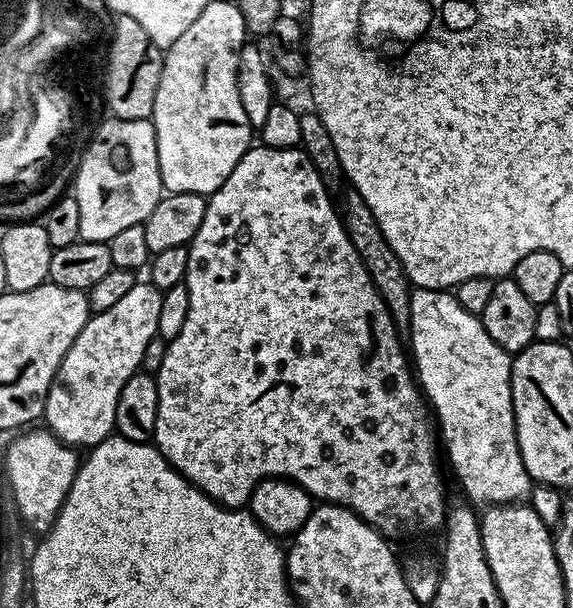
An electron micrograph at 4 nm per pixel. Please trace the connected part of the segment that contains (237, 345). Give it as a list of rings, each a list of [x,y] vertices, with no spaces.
[[[250,147],[242,155],[240,162],[230,171],[226,183],[218,187],[216,192],[208,197],[206,207],[206,219],[202,219],[202,227],[194,235],[191,245],[188,246],[190,263],[184,276],[184,283],[190,295],[190,311],[186,311],[186,323],[182,323],[182,331],[174,340],[167,342],[162,367],[155,373],[156,386],[158,387],[158,419],[156,420],[156,436],[154,444],[160,450],[160,454],[166,458],[171,465],[184,476],[192,485],[198,486],[202,492],[210,499],[214,499],[219,505],[226,506],[227,509],[238,509],[247,506],[248,500],[252,497],[252,492],[256,489],[259,481],[266,481],[270,477],[279,477],[300,485],[317,502],[329,505],[345,505],[347,509],[355,511],[359,517],[370,527],[374,527],[386,539],[392,537],[420,537],[423,533],[432,533],[436,528],[443,526],[446,521],[446,504],[444,505],[444,481],[440,478],[440,465],[436,462],[436,449],[438,453],[438,437],[434,432],[433,422],[430,420],[430,413],[427,408],[420,409],[422,405],[422,393],[414,380],[413,370],[410,368],[409,358],[400,350],[401,338],[396,332],[396,324],[392,321],[392,316],[388,314],[388,309],[384,305],[384,300],[378,295],[358,251],[350,243],[350,239],[344,230],[344,223],[340,220],[340,215],[334,201],[328,198],[329,186],[326,184],[319,171],[314,167],[314,163],[308,158],[308,154],[303,148],[295,149],[270,149],[267,147]]]

